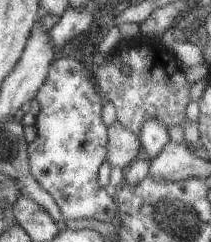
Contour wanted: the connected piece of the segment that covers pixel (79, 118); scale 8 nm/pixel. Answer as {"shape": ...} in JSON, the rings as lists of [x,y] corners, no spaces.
{"shape":[[[56,56],[33,98],[38,102],[39,112],[34,123],[36,136],[27,145],[32,177],[54,200],[64,221],[92,218],[99,222],[115,222],[115,200],[96,182],[98,167],[106,153],[107,128],[100,120],[100,108],[105,101],[89,72],[71,57]]]}

